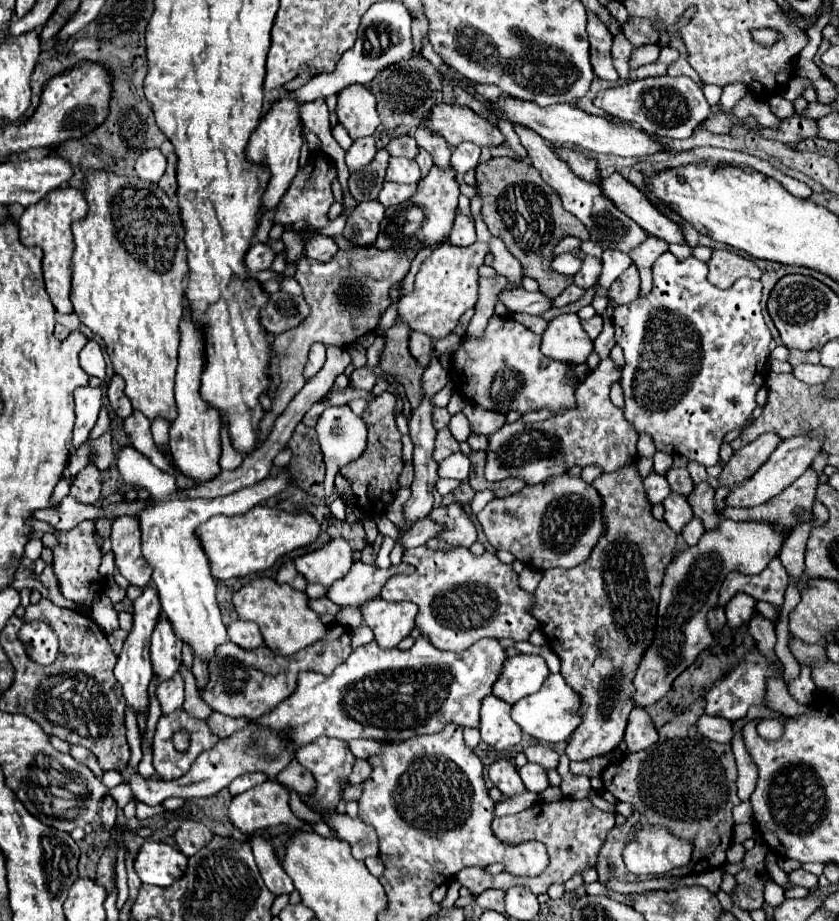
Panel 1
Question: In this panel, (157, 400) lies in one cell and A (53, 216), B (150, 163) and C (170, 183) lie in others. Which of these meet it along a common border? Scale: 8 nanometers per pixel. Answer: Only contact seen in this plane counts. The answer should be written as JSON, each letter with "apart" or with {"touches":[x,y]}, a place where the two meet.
{"A":{"touches":[73,249]},"B":{"touches":[145,180]},"C":{"touches":[165,193]}}

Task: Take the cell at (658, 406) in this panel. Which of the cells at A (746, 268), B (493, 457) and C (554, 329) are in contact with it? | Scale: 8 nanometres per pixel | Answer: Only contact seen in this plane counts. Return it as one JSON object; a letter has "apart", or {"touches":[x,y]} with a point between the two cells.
{"A":{"touches":[731,284]},"B":{"touches":[629,423]},"C":"apart"}

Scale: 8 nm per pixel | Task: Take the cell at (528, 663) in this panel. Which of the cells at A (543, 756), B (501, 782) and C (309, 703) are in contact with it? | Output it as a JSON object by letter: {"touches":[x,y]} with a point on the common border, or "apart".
{"A":"apart","B":"apart","C":{"touches":[497,676]}}

